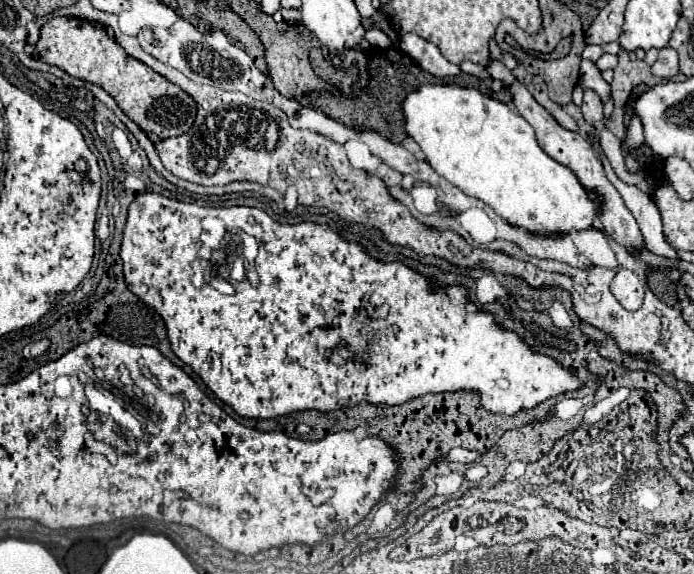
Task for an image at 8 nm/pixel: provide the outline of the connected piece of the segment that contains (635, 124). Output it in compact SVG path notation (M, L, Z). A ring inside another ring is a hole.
M633 115L629 127L627 127L627 141L623 149L637 149L641 147L645 141L645 135L643 135L643 125L641 125L641 117L639 115Z

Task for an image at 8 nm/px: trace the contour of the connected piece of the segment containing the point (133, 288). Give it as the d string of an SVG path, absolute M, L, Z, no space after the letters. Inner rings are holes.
M141 193L129 205L121 259L129 291L163 317L173 353L189 365L223 403L245 419L273 419L307 409L335 411L363 401L373 405L403 405L427 393L449 391L475 391L481 397L483 409L497 415L517 415L519 411L529 411L547 399L555 399L583 387L583 381L573 371L567 371L553 357L533 351L515 331L505 329L493 313L477 309L463 285L435 289L429 277L413 271L401 261L383 263L373 259L361 243L343 239L329 225L309 221L283 225L255 207L205 207L167 199L157 193ZM242 218L253 220L249 225L261 227L263 231L261 239L265 245L259 247L255 267L259 283L235 283L235 295L221 295L209 284L213 278L212 270L205 268L205 284L201 288L193 287L191 264L198 258L199 237L215 234L215 229L219 230L216 234L224 237L227 226L232 227L227 221ZM383 303L391 307L387 321L369 321L365 307ZM349 321L357 321L359 327L355 329ZM393 325L401 327L399 335L393 333ZM329 339L339 339L343 347L355 347L357 351L361 347L363 357L369 357L371 365L365 367L355 361L341 365L341 355L337 349L329 349Z

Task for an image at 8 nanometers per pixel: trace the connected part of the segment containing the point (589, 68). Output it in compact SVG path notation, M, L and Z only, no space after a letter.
M581 61L581 77L579 77L579 85L583 89L593 89L599 93L601 101L605 103L611 95L611 87L609 83L603 79L601 69L593 63L593 61Z

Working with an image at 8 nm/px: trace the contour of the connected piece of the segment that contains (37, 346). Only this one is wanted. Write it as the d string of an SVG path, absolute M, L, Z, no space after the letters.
M42 339L33 343L28 344L23 349L23 356L26 359L33 359L42 355L50 346L48 339Z

